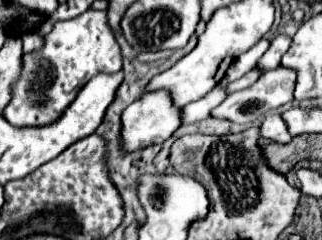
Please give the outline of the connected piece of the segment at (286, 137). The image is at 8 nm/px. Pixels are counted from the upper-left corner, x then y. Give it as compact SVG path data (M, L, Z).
M270 114L262 126L260 126L260 136L262 138L268 138L272 142L280 142L280 144L286 144L290 142L290 134L286 132L286 124L280 120L280 114Z

